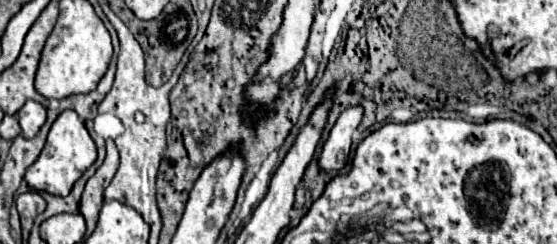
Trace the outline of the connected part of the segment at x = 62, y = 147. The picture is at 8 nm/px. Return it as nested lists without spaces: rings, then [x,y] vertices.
[[[64,111],[54,125],[50,127],[46,145],[40,153],[40,157],[28,167],[26,171],[26,183],[36,191],[46,191],[52,195],[66,197],[72,189],[72,185],[82,177],[82,173],[96,161],[96,143],[90,137],[88,129],[80,121],[80,117],[74,111]]]

